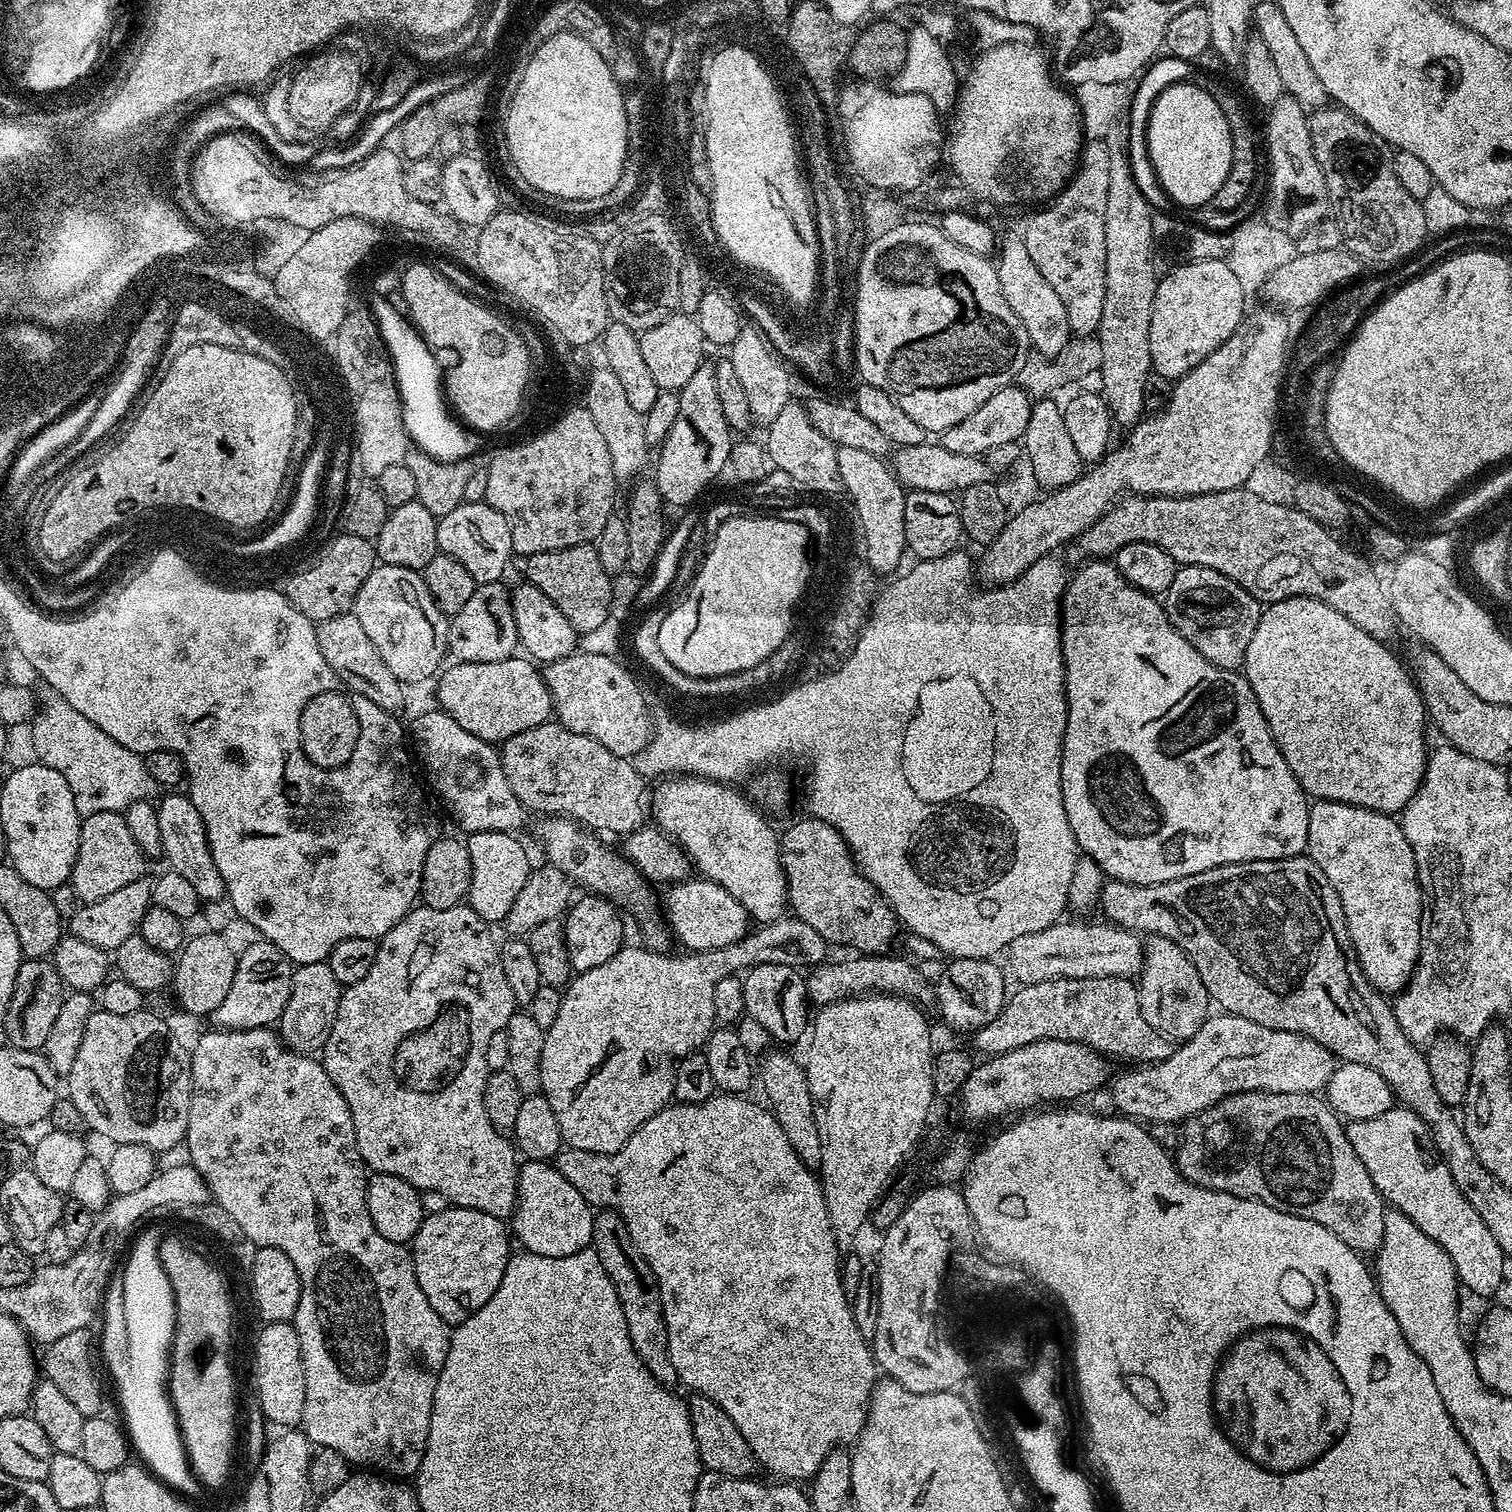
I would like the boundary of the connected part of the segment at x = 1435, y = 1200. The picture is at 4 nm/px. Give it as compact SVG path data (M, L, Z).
M1393 1106L1386 1114L1378 1114L1378 1118L1351 1121L1346 1131L1354 1154L1362 1158L1362 1166L1366 1166L1366 1174L1370 1174L1381 1196L1395 1211L1406 1214L1422 1234L1446 1250L1457 1281L1476 1296L1494 1295L1504 1280L1506 1257L1502 1246L1498 1246L1490 1226L1482 1222L1478 1210L1470 1206L1450 1170L1436 1155L1422 1118L1408 1108Z

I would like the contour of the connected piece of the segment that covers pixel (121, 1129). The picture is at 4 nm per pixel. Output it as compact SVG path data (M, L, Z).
M103 1010L93 1011L92 1017L86 1022L86 1030L82 1034L82 1046L78 1046L78 1058L74 1058L74 1066L68 1071L67 1099L78 1106L78 1114L82 1114L85 1125L93 1128L100 1136L112 1140L113 1145L141 1144L152 1149L157 1154L168 1154L176 1144L181 1143L188 1134L188 1119L190 1118L190 1102L192 1101L192 1058L189 1049L180 1045L180 1040L168 1029L168 1024L160 1016L155 1016L149 1010L141 1010L134 1014L110 1014Z

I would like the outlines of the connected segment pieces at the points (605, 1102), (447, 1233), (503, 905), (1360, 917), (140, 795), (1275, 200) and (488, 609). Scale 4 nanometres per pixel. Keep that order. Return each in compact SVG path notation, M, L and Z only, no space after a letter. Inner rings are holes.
M785 914L779 920L753 927L747 936L736 943L725 948L710 948L707 952L689 951L688 956L672 956L668 952L654 952L647 946L640 948L631 948L625 946L614 954L614 958L602 962L602 966L594 966L594 970L586 970L579 973L563 989L562 1007L558 1009L558 1018L554 1018L554 1026L550 1026L544 1034L544 1045L542 1046L542 1082L540 1083L540 1092L550 1102L554 1109L554 1118L558 1118L558 1130L560 1131L561 1141L567 1147L586 1150L587 1152L597 1152L598 1154L610 1154L622 1150L634 1134L649 1120L654 1114L658 1114L663 1108L667 1108L673 1099L674 1074L676 1073L676 1061L684 1056L689 1056L691 1052L703 1049L704 1043L708 1041L708 1035L717 1027L716 1011L714 1010L714 986L722 978L733 974L743 973L745 970L756 967L757 964L773 964L774 966L790 966L797 970L808 970L813 966L819 966L829 959L828 951L830 945L827 940L814 930L814 926L806 926L797 916Z
M449 1206L441 1212L425 1215L418 1234L414 1234L410 1241L412 1265L414 1274L418 1274L418 1286L422 1286L422 1294L426 1294L430 1306L434 1306L438 1318L442 1318L445 1324L461 1324L466 1318L470 1318L470 1314L474 1314L474 1310L482 1310L482 1306L490 1302L494 1290L498 1290L498 1282L502 1282L502 1274L506 1274L510 1255L508 1240L510 1244L510 1232L505 1221L482 1210Z
M474 832L467 837L470 850L472 877L466 903L477 912L485 922L502 922L510 914L510 906L518 899L526 878L531 874L534 864L528 861L528 852L516 841L510 832Z
M1316 800L1308 809L1307 855L1326 874L1330 886L1342 898L1342 910L1350 930L1352 945L1366 978L1378 991L1396 994L1412 977L1412 967L1420 953L1420 933L1426 916L1426 905L1416 873L1414 850L1406 838L1401 821L1395 815L1375 812L1362 806L1333 800Z
M48 694L48 697L46 697L45 700L43 697L42 710L37 711L36 715L31 719L31 724L36 728L36 731L30 738L30 744L33 744L33 746L36 747L35 759L39 761L39 763L50 766L50 770L58 770L58 774L62 774L62 778L66 778L66 782L74 794L74 806L80 811L81 817L89 816L95 812L118 812L122 814L134 802L149 799L149 797L153 795L151 792L154 791L154 785L150 778L150 774L146 774L146 766L144 765L144 758L141 753L126 750L121 744L114 742L114 738L110 738L110 734L102 734L102 730L98 730L98 726L94 726L94 722L90 722L90 718L79 718L78 723L76 723L77 725L68 725L67 716L70 716L70 709L68 703L66 703L61 696Z
M1285 94L1278 98L1278 102L1270 105L1267 112L1268 168L1272 173L1268 176L1268 197L1264 204L1262 200L1262 220L1267 227L1275 228L1280 234L1289 232L1292 238L1297 238L1307 229L1308 224L1320 224L1324 220L1323 216L1329 215L1326 178L1322 178L1322 170L1314 158L1304 105Z
M503 583L477 584L474 594L466 601L462 610L451 613L448 620L448 652L456 655L461 664L481 664L482 662L498 662L510 658L518 648L518 626L514 626L514 610L512 609L512 593Z

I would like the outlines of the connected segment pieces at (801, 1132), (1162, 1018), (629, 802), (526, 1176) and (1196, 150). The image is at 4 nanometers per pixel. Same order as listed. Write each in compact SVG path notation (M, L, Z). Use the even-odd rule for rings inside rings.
M788 1050L776 1051L769 1051L763 1057L764 1065L761 1068L759 1065L758 1068L759 1083L760 1080L764 1083L764 1092L768 1095L767 1103L770 1105L770 1111L782 1126L786 1138L790 1138L790 1146L794 1146L794 1150L802 1158L805 1166L813 1170L819 1169L822 1162L822 1138L818 1138L818 1126L808 1085L808 1073L805 1065L801 1061L799 1064L788 1053Z
M1149 935L1143 941L1144 969L1138 977L1142 1018L1173 1042L1188 1040L1210 1015L1210 997L1194 962L1170 938Z
M549 722L534 726L530 730L522 730L522 734L514 734L509 740L503 741L499 753L506 782L510 782L510 790L514 790L518 802L524 805L529 813L545 812L543 815L548 818L575 820L577 824L597 833L627 834L635 828L645 827L645 777L640 775L631 759L606 750L602 742L594 742L594 738L586 734L574 734L574 730L563 728L559 722Z
M525 1159L520 1164L516 1209L510 1217L510 1232L523 1251L542 1254L546 1258L578 1254L591 1245L593 1217L593 1205L588 1204L566 1178L562 1178L555 1163Z
M1193 82L1171 84L1154 102L1152 113L1148 119L1148 153L1160 184L1172 200L1173 205L1199 210L1211 205L1214 194L1218 194L1218 186L1226 182L1226 174L1230 174L1232 165L1232 135L1226 122L1226 114L1214 102L1207 87L1200 88Z

